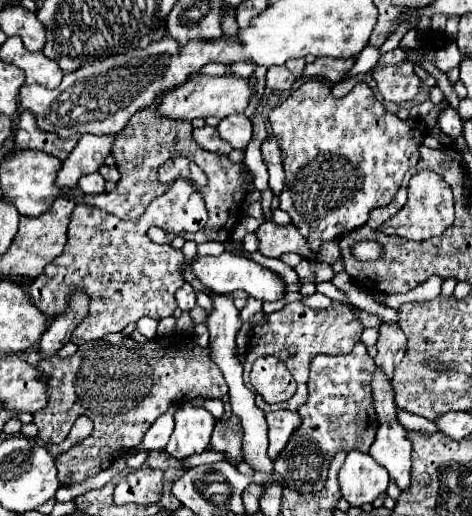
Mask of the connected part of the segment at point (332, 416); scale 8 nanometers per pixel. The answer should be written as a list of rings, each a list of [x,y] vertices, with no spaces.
[[[362,342],[354,346],[348,356],[326,356],[318,354],[310,364],[308,400],[298,414],[302,424],[286,444],[286,448],[274,460],[274,472],[282,476],[284,486],[300,494],[320,492],[326,484],[326,472],[330,460],[338,452],[360,450],[368,452],[378,430],[378,416],[372,398],[370,380],[376,372],[374,360]]]

